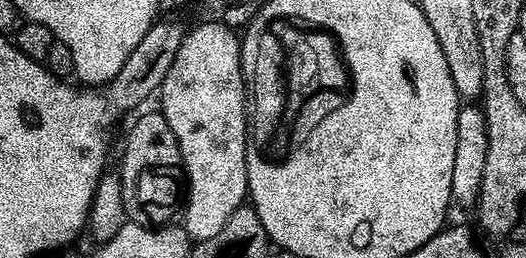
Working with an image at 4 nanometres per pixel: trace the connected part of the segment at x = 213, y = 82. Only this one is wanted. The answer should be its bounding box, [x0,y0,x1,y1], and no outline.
[159,19,251,242]

